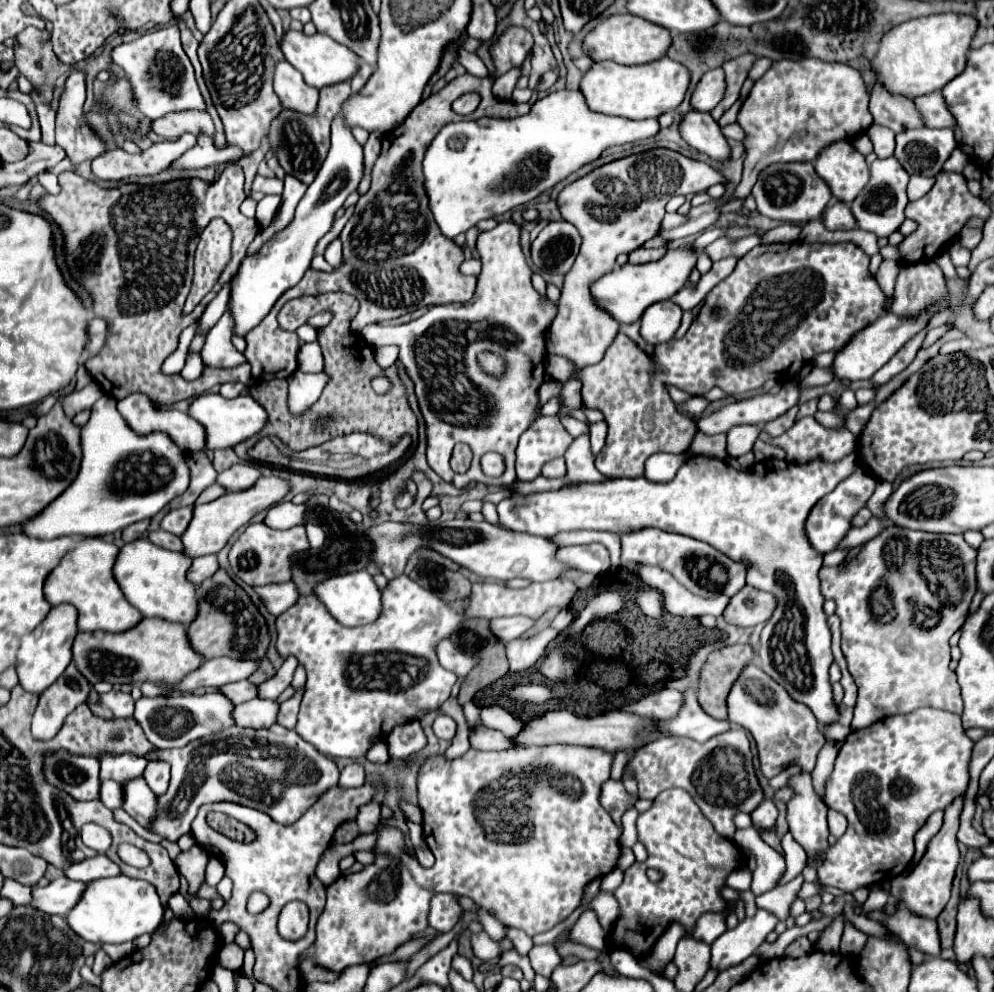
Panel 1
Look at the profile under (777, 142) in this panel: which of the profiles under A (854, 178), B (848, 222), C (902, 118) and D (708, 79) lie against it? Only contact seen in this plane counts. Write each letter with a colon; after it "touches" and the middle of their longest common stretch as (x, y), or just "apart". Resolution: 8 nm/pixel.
A: touches (831, 144)
B: apart
C: touches (869, 109)
D: apart

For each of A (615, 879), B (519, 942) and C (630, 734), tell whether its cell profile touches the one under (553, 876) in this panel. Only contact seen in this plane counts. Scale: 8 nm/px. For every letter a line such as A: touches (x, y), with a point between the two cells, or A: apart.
A: touches (608, 872)
B: touches (520, 929)
C: touches (568, 744)

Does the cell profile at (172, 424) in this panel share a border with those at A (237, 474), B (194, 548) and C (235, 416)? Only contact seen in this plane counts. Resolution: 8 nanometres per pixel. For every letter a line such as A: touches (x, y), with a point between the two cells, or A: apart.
A: apart
B: apart
C: touches (201, 426)

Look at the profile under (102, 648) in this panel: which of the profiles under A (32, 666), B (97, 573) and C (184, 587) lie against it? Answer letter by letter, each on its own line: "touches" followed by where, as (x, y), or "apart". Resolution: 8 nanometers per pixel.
A: touches (72, 646)
B: touches (108, 632)
C: touches (165, 620)

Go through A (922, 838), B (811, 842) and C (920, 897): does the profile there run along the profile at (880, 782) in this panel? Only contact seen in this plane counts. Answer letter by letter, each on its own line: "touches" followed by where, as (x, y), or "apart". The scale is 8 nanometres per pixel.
A: touches (917, 833)
B: touches (825, 803)
C: touches (953, 801)

